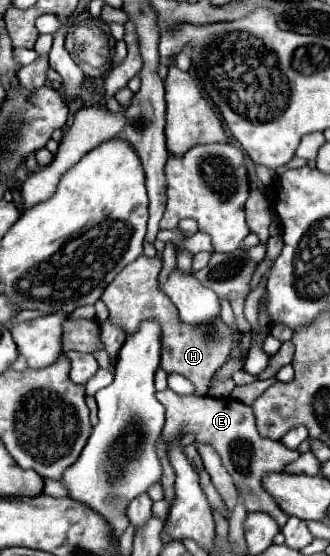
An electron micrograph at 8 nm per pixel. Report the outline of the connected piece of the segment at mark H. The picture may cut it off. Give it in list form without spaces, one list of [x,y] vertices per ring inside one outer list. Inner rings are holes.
[[[140,255],[134,263],[126,265],[126,269],[122,269],[122,273],[118,273],[118,277],[106,287],[106,291],[102,293],[102,301],[110,311],[110,319],[116,325],[122,325],[122,329],[126,329],[126,335],[132,335],[146,319],[158,321],[162,329],[160,367],[192,381],[196,387],[196,395],[206,395],[210,379],[228,361],[230,351],[240,341],[242,333],[238,329],[228,327],[220,317],[218,321],[214,321],[214,329],[190,329],[190,325],[182,325],[172,301],[168,301],[168,297],[158,289],[157,279],[161,267],[159,256],[152,258]]]

